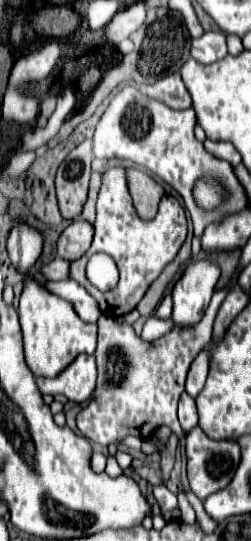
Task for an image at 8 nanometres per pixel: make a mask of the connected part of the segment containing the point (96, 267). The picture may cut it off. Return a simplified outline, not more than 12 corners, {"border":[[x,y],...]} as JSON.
{"border":[[106,253],[92,255],[86,279],[98,289],[116,287],[118,269]]}

